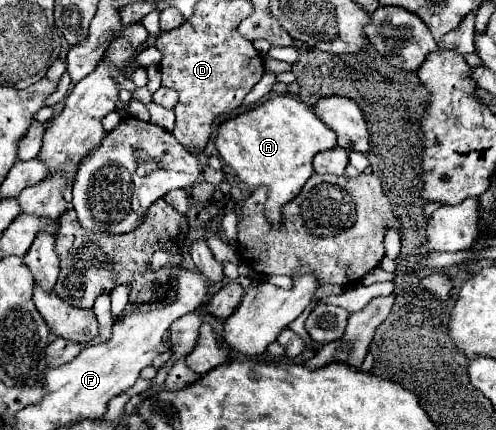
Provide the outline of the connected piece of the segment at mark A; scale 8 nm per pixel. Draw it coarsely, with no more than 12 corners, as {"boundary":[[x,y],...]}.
{"boundary":[[275,95],[219,125],[221,159],[265,217],[313,175],[337,143],[303,101]]}

